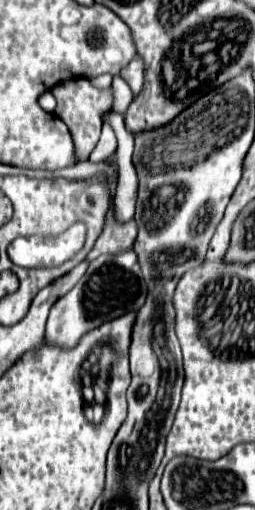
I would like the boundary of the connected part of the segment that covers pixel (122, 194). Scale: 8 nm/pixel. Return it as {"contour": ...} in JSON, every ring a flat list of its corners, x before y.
{"contour":[[108,112,104,116,104,122,110,122,116,138,118,138,118,186,114,194,114,218,116,222,124,224,134,218,136,210,136,194,138,194,138,176,132,164,132,152,134,152,134,136,126,132,124,128,124,116,116,112]]}

